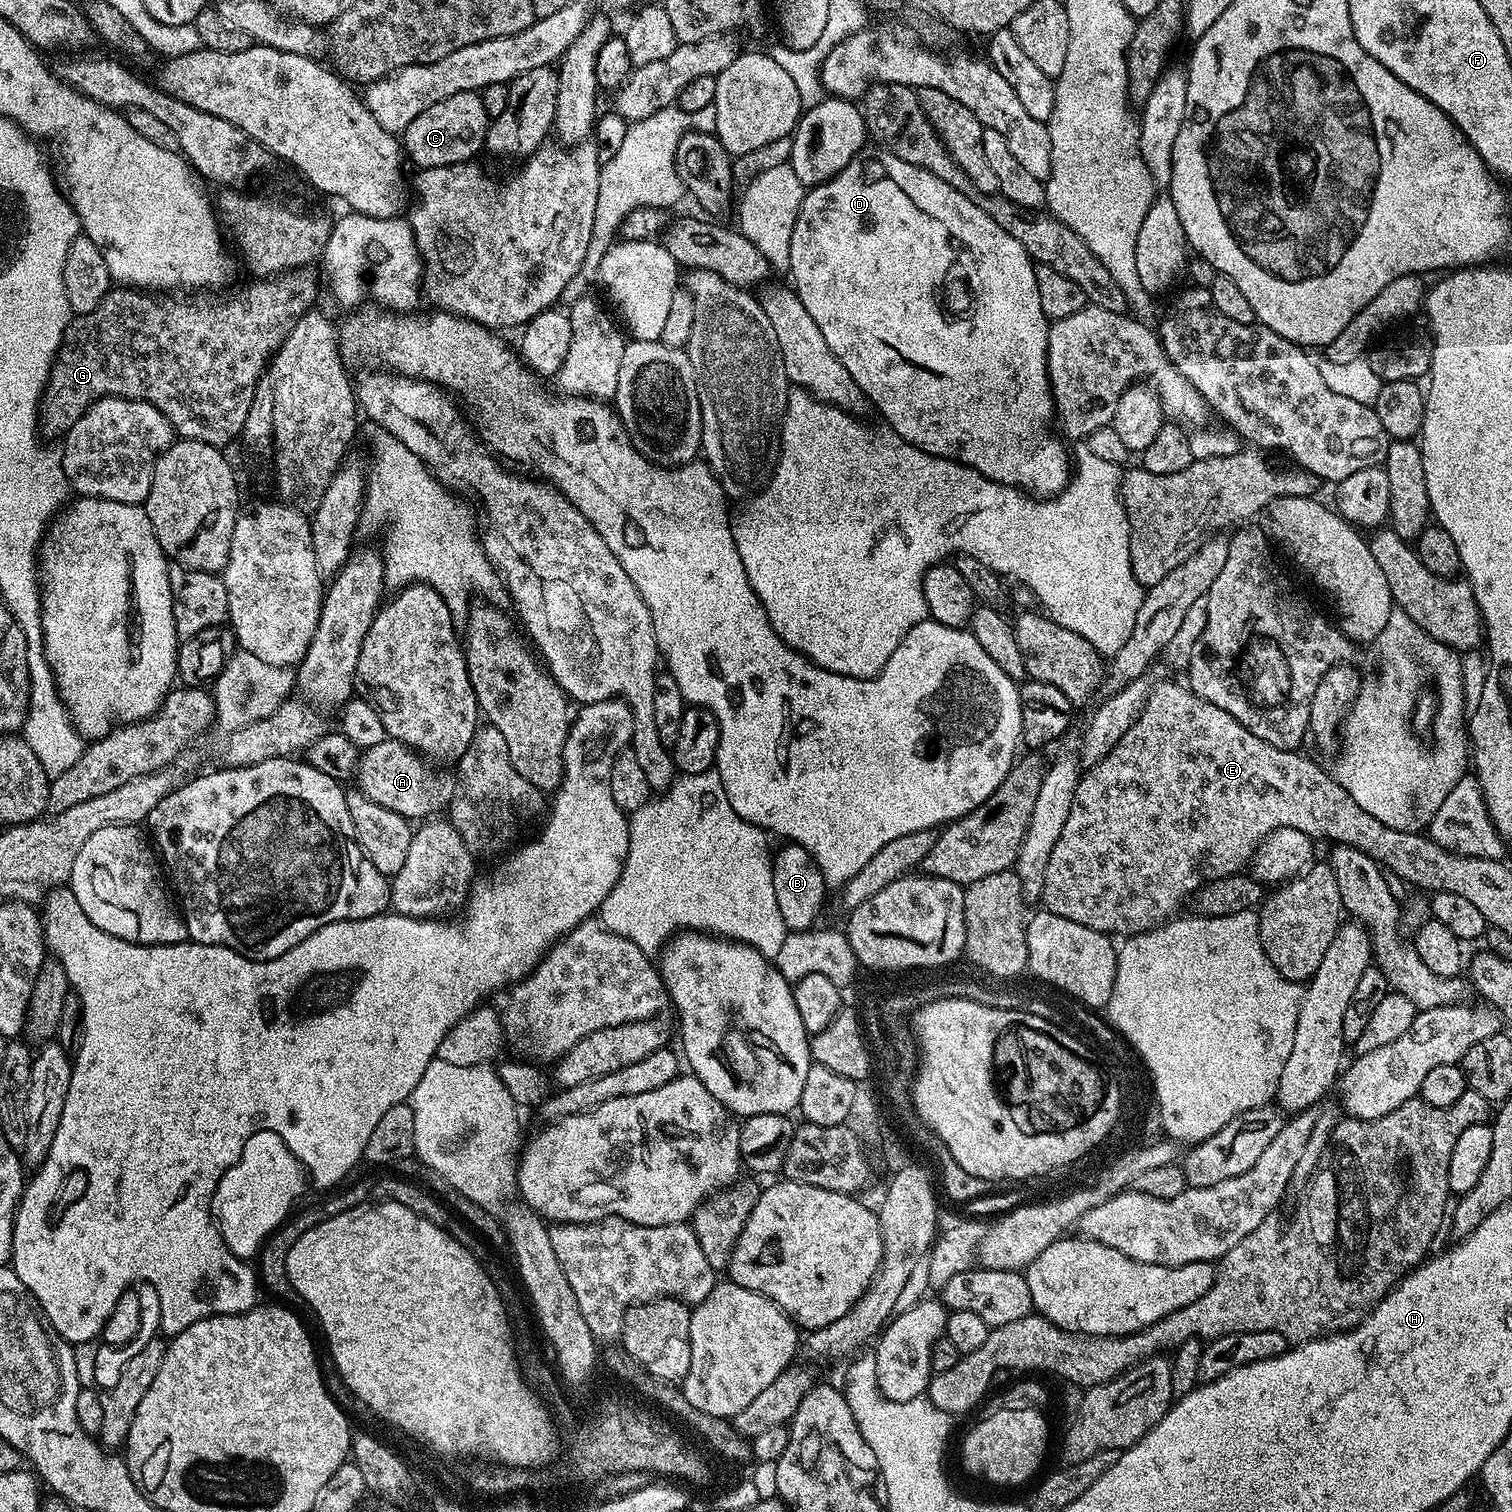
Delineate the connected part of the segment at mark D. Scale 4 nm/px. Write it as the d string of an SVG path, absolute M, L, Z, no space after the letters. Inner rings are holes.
M868 151L859 152L840 173L824 184L805 191L800 213L794 222L793 237L790 238L790 276L797 298L802 306L806 306L810 318L814 318L818 330L822 330L822 338L826 338L826 346L830 346L834 358L846 366L856 385L864 391L869 405L884 415L895 435L931 456L968 464L1000 484L1008 484L1040 498L1055 497L1057 492L1068 487L1070 452L1064 449L1065 441L1048 429L1048 423L1052 424L1054 420L1047 370L1050 321L1046 314L1042 314L1042 302L1038 299L1036 264L1022 242L1018 242L1018 238L1010 238L1010 234L1006 234L1006 230L1002 230L986 210L979 208L975 200L954 190L954 186L942 182L942 178L918 166L910 166L910 162L902 162L902 158L892 152Z

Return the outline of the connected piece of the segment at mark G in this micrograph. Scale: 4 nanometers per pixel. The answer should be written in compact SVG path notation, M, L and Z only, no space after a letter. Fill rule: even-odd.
M315 267L294 268L276 278L268 278L263 282L252 282L248 288L248 296L232 296L225 304L220 304L216 309L207 308L204 304L191 304L188 300L175 300L172 294L153 294L148 290L137 290L131 286L116 286L104 297L104 301L98 305L90 314L76 316L69 323L68 329L64 332L64 341L61 342L59 350L56 351L56 361L52 363L52 369L48 375L48 381L44 392L40 396L40 418L38 428L45 437L63 437L65 432L86 414L88 405L103 396L121 396L127 400L141 400L147 404L153 404L157 410L170 422L173 433L177 437L186 440L197 440L207 444L225 446L233 439L239 437L242 426L246 422L246 414L250 410L250 402L254 399L256 383L265 375L270 361L282 346L288 331L300 316L304 315L317 302L316 300L316 271Z

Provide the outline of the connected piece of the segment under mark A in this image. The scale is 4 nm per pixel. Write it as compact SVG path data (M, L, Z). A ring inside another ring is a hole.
M387 738L361 751L360 761L356 763L354 784L359 792L370 798L370 802L378 802L378 806L386 806L386 810L394 810L394 814L402 814L410 822L420 822L439 813L436 812L439 808L447 809L458 787L457 777L453 773L451 776L444 772L448 770L435 772L427 766L424 756L400 741Z

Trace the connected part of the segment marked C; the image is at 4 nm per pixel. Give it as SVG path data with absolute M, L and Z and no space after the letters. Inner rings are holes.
M477 93L454 94L430 106L430 110L422 110L422 114L418 114L418 118L414 118L414 122L404 128L402 148L407 159L409 156L416 163L417 169L467 164L482 152L484 140L488 137L489 123L486 106Z

